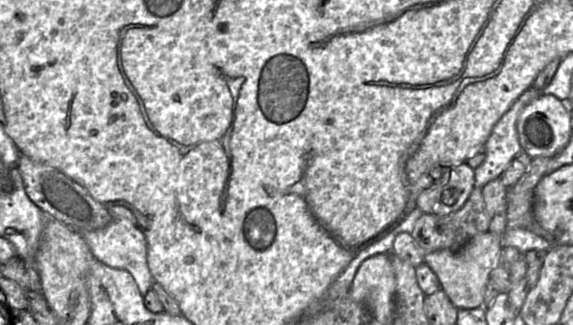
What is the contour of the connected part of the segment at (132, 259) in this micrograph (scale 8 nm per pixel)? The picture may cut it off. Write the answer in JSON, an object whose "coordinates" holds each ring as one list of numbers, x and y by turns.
{"coordinates":[[112,218,103,229,78,231,82,234,93,256,99,262,112,268,128,271,134,278,142,296,152,289,154,279,148,266,148,245,144,233,125,218]]}

